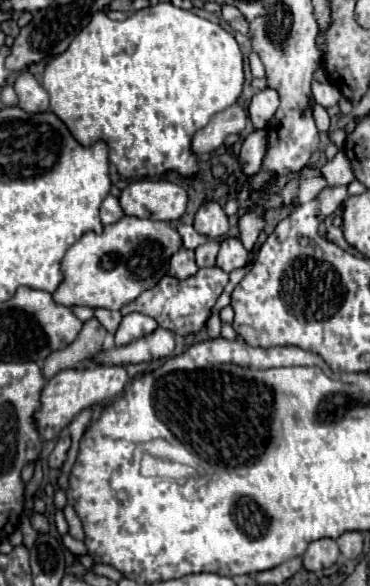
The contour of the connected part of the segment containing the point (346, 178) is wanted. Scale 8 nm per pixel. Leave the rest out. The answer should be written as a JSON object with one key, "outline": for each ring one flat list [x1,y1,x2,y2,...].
{"outline":[[340,149,334,159,330,159,324,167,322,167,322,175,326,177,328,185,348,185,354,181,354,173,350,167,350,161,346,159,344,149]]}

